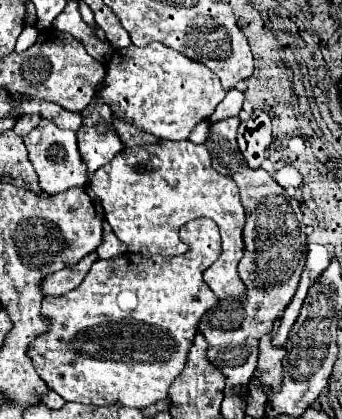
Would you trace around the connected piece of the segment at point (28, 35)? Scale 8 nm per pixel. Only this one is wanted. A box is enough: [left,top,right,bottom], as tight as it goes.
[16,25,38,53]

